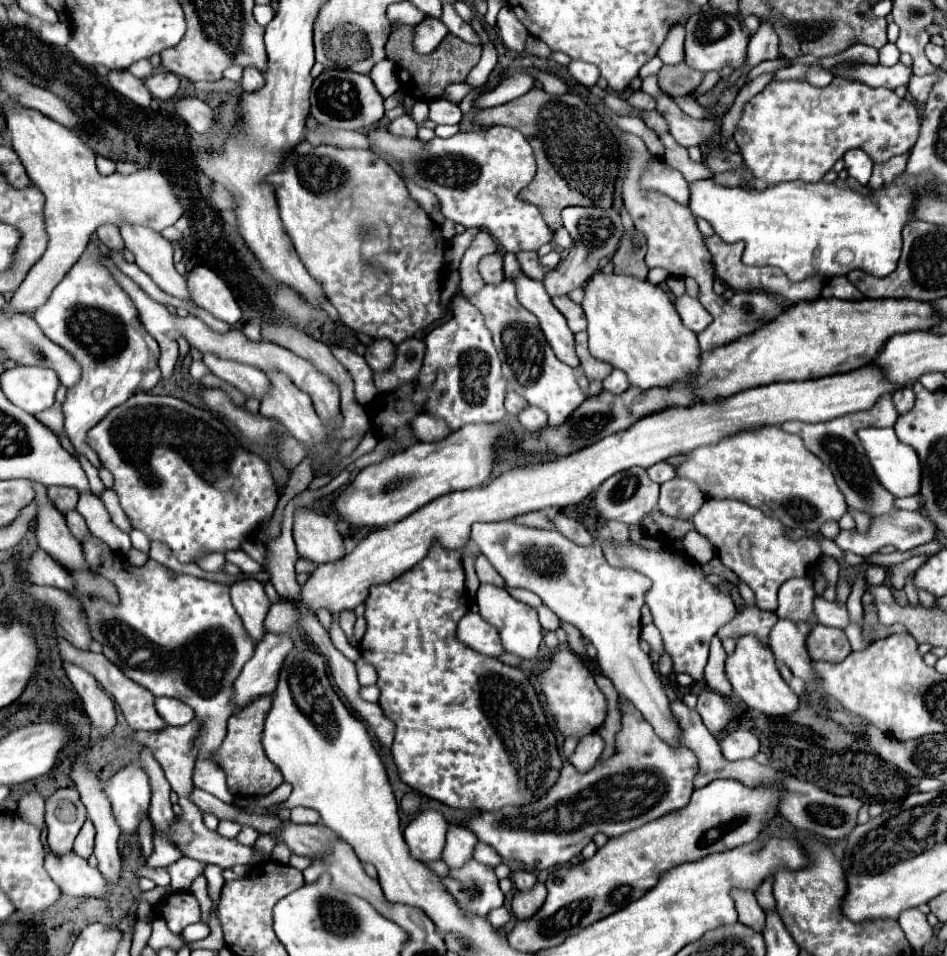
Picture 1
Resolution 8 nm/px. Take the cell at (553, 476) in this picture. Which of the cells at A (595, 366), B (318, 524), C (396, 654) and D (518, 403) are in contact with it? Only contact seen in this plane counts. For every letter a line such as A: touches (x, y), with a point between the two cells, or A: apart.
A: apart
B: touches (335, 560)
C: touches (412, 566)
D: apart

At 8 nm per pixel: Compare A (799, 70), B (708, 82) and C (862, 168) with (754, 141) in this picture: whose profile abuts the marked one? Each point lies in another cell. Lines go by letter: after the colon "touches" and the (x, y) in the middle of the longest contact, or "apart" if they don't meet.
A: touches (789, 79)
B: apart
C: touches (863, 150)

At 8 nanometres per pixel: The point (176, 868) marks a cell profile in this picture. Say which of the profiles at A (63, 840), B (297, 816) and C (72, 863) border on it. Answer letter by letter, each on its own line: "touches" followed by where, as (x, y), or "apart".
A: apart
B: apart
C: apart

